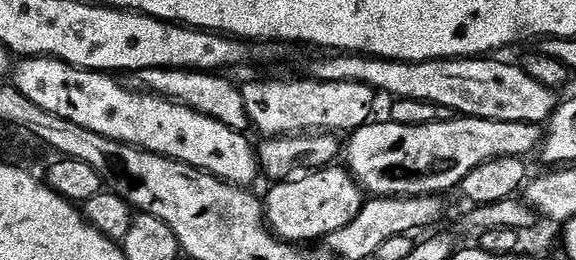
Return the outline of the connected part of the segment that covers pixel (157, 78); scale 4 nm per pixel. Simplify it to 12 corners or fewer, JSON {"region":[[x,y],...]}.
{"region":[[140,69],[129,88],[186,105],[237,133],[251,128],[241,88],[200,69]]}

